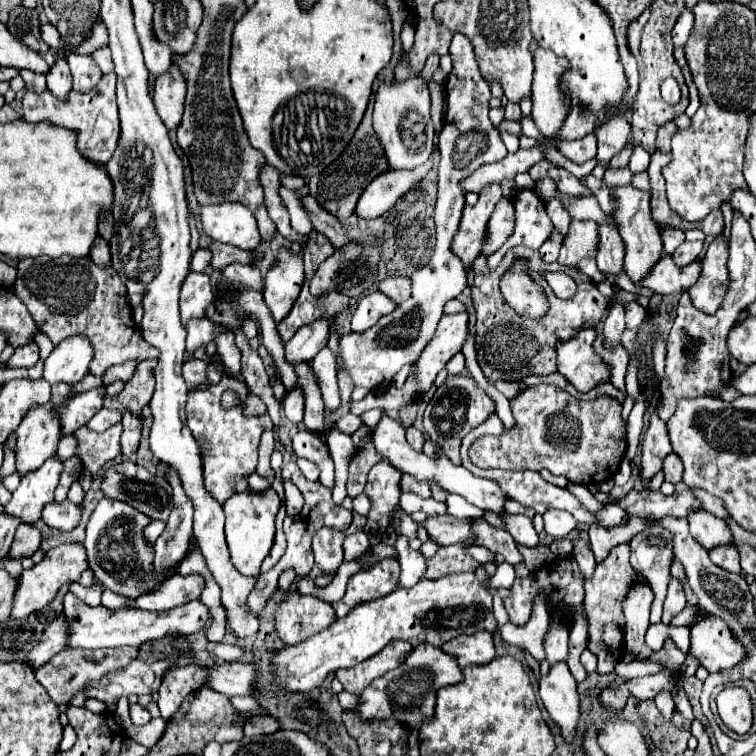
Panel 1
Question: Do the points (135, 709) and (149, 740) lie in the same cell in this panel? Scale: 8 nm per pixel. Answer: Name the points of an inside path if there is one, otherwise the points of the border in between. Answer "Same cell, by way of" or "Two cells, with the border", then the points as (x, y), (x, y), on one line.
Two cells, with the border (132, 723), (138, 726), (143, 726), (144, 724), (148, 724), (151, 718)

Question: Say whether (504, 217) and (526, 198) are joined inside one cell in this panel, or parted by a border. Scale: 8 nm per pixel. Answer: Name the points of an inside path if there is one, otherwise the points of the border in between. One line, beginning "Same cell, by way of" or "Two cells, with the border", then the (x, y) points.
Two cells, with the border (487, 255), (499, 250), (503, 243), (506, 243), (508, 238), (514, 233), (514, 198)

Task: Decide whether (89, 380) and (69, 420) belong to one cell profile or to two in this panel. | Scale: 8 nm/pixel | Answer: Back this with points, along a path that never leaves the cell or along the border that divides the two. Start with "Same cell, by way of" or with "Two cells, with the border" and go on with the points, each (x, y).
Two cells, with the border (70, 398), (73, 398), (76, 394), (79, 394), (80, 392), (87, 392), (88, 390), (93, 390), (102, 387), (103, 385)

